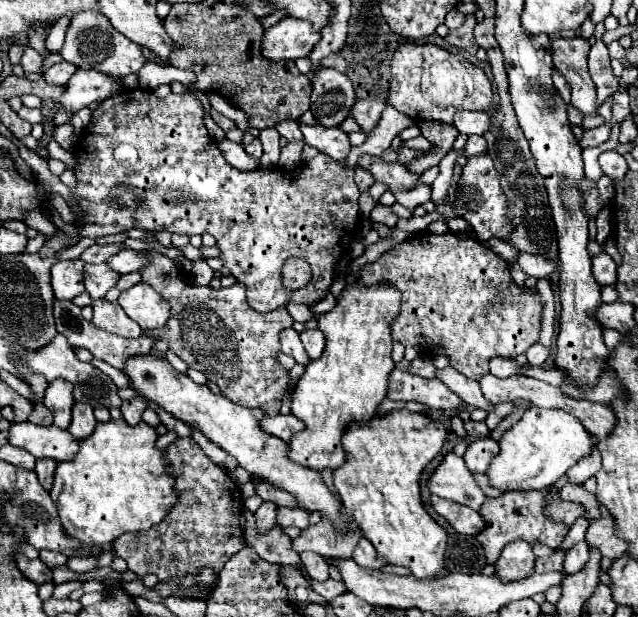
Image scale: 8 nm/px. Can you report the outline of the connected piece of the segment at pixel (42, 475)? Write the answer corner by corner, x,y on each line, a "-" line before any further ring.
37,460
37,466
35,466
35,474
41,482
41,486
49,492
51,486
53,486
53,474
55,474
55,468
57,468
57,462
55,460

